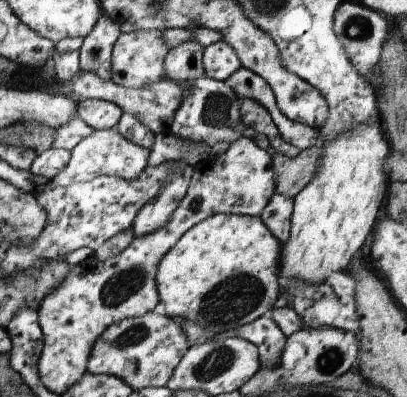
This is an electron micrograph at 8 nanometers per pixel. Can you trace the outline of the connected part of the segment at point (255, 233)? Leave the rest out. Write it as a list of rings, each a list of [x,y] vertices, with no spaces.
[[[220,214],[195,225],[157,267],[157,287],[163,304],[161,313],[170,319],[182,318],[186,322],[194,322],[208,332],[210,339],[224,334],[226,330],[241,329],[257,321],[274,306],[280,296],[279,272],[276,272],[280,242],[274,236],[265,223],[254,216]]]

